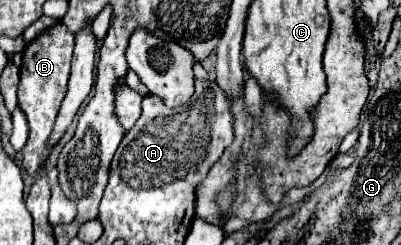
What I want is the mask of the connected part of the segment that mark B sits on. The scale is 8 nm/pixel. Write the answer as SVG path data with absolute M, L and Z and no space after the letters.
M56 22L54 26L46 28L38 38L34 38L22 52L18 106L26 114L30 126L28 142L22 148L22 166L28 174L36 174L42 166L42 156L50 154L50 148L46 148L46 140L50 140L50 132L54 128L54 116L58 116L62 96L66 96L66 80L70 76L72 50L74 50L74 34L66 28L64 22Z

